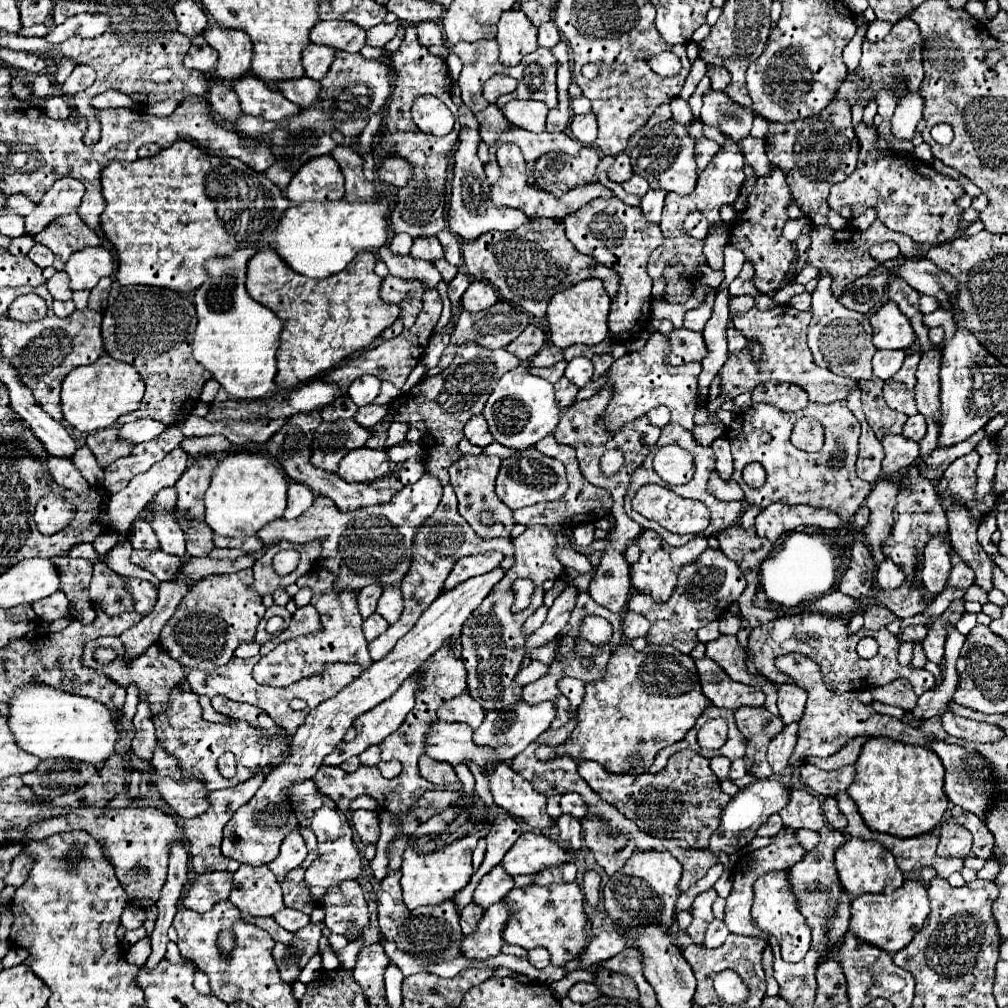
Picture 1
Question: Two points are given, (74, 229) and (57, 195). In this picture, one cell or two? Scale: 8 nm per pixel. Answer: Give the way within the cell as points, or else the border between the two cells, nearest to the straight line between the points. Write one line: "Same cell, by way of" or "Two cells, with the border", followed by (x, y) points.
Two cells, with the border (34, 236), (40, 233), (51, 221), (60, 217), (60, 214), (69, 214), (74, 210), (78, 210)

